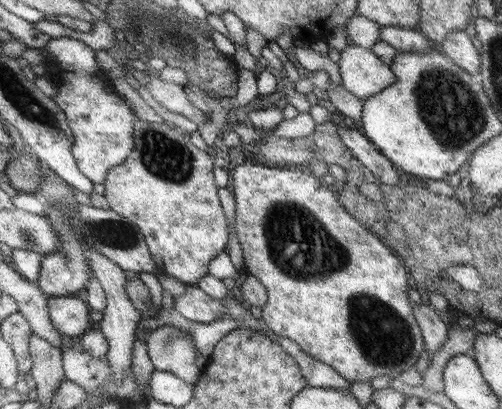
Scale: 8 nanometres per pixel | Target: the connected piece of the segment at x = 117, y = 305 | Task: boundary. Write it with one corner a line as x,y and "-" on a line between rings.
84,244
82,249
84,249
84,255
86,255
88,263
90,263
92,276
98,279
100,286
102,286
106,294
107,306
106,309
102,311
103,319
98,329
100,329
101,333
106,337
109,344
106,359
108,359
111,369
113,369
111,381
113,381
113,383
119,383
119,380
123,379
123,375
125,375
125,370
131,368
132,349
142,314
137,311
136,307
134,307
134,303
130,301
128,293
126,293
126,278
128,273
120,268
120,266
114,264
110,258
106,258
102,252
94,250
92,246

